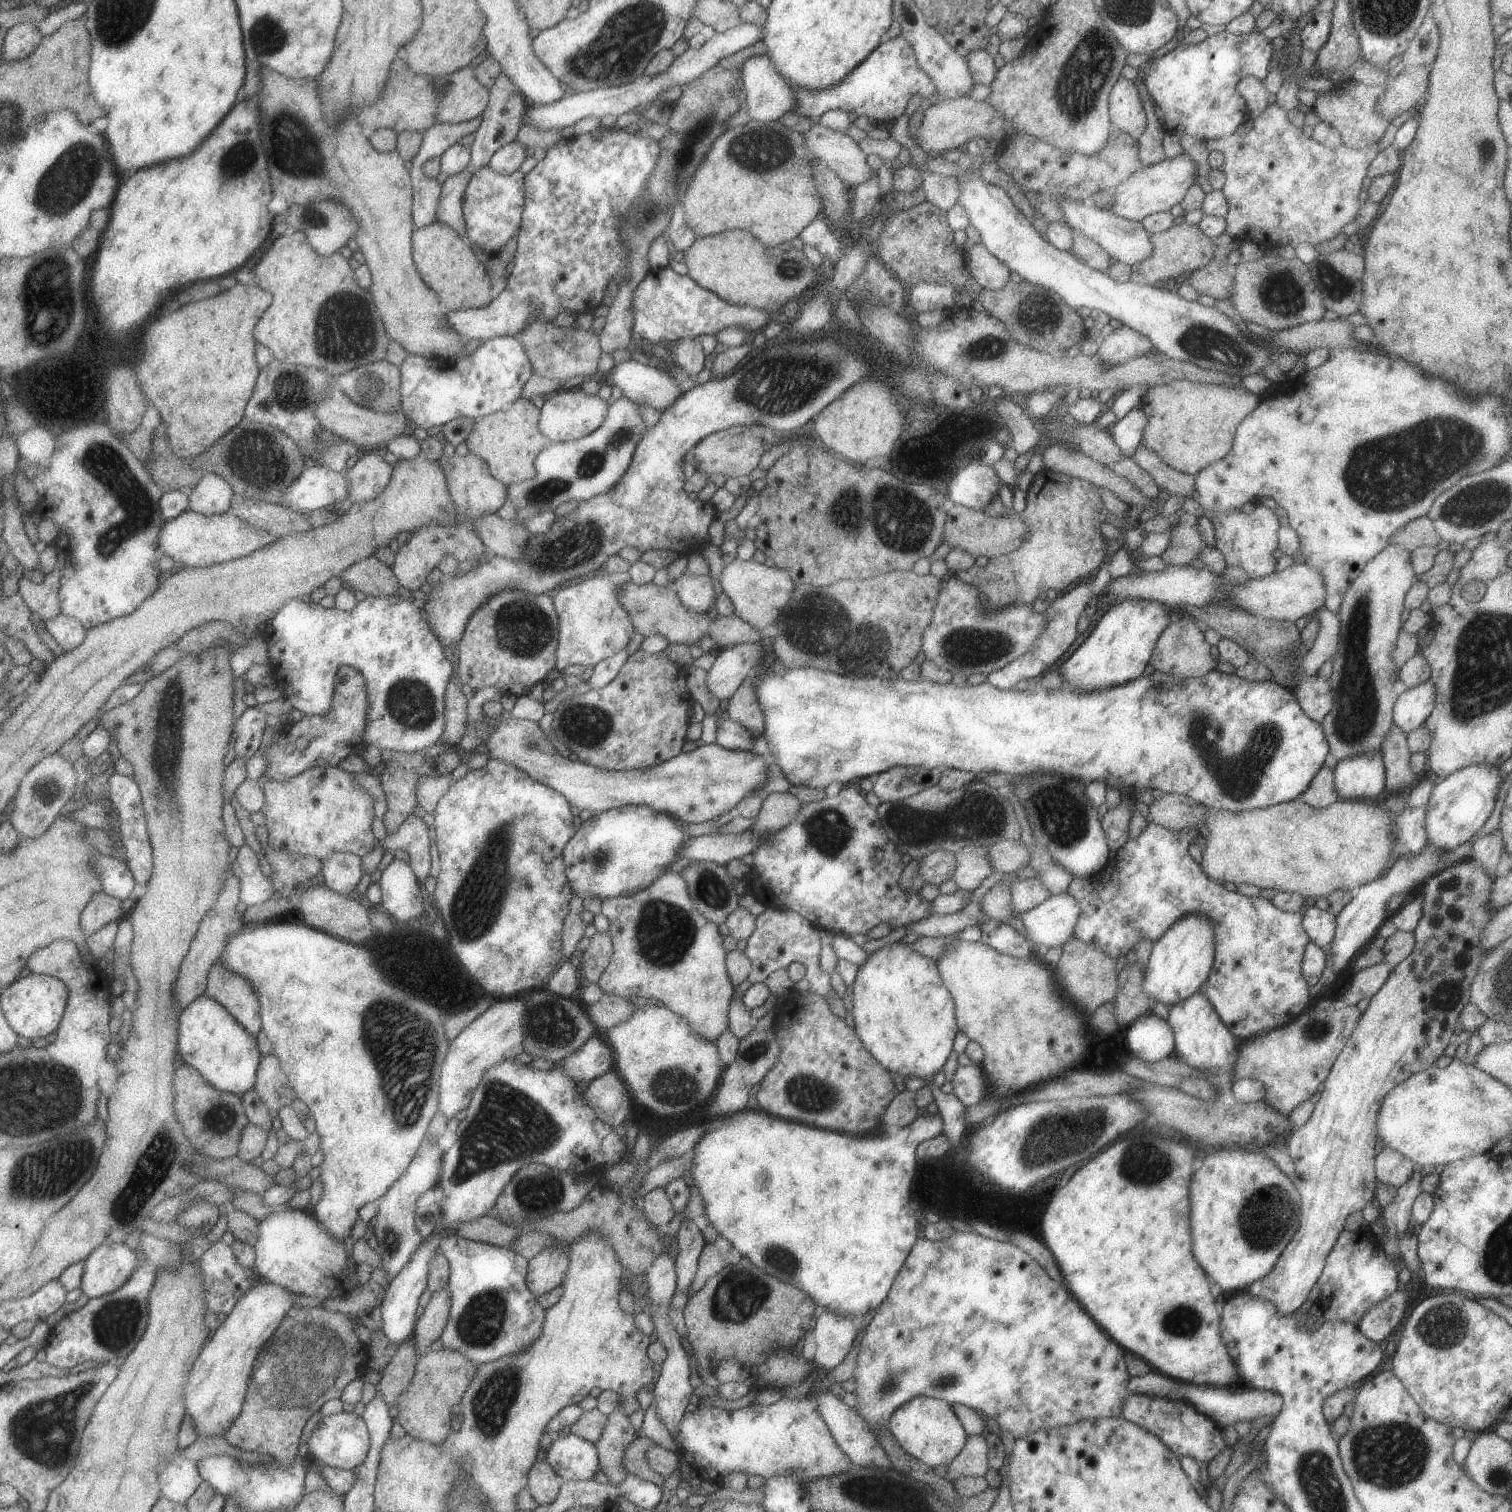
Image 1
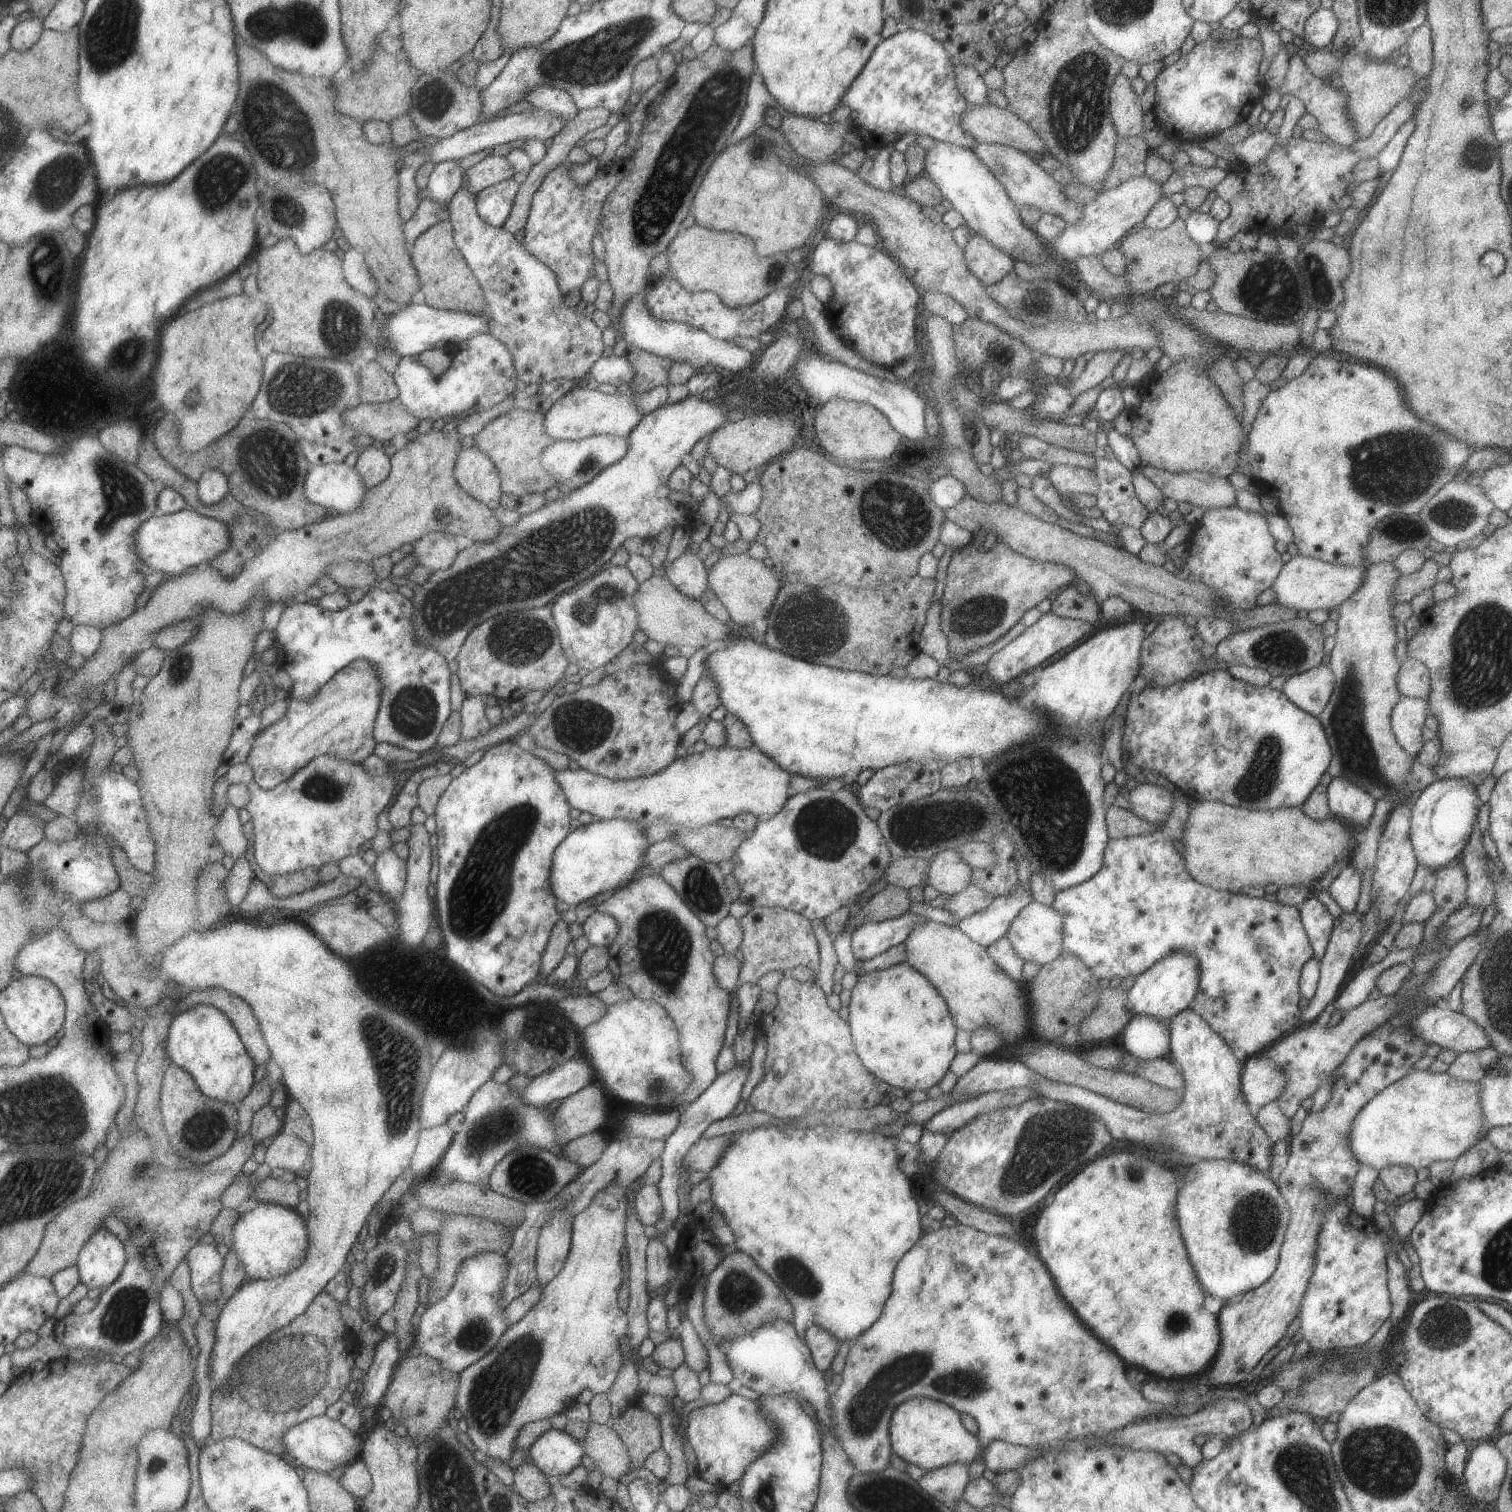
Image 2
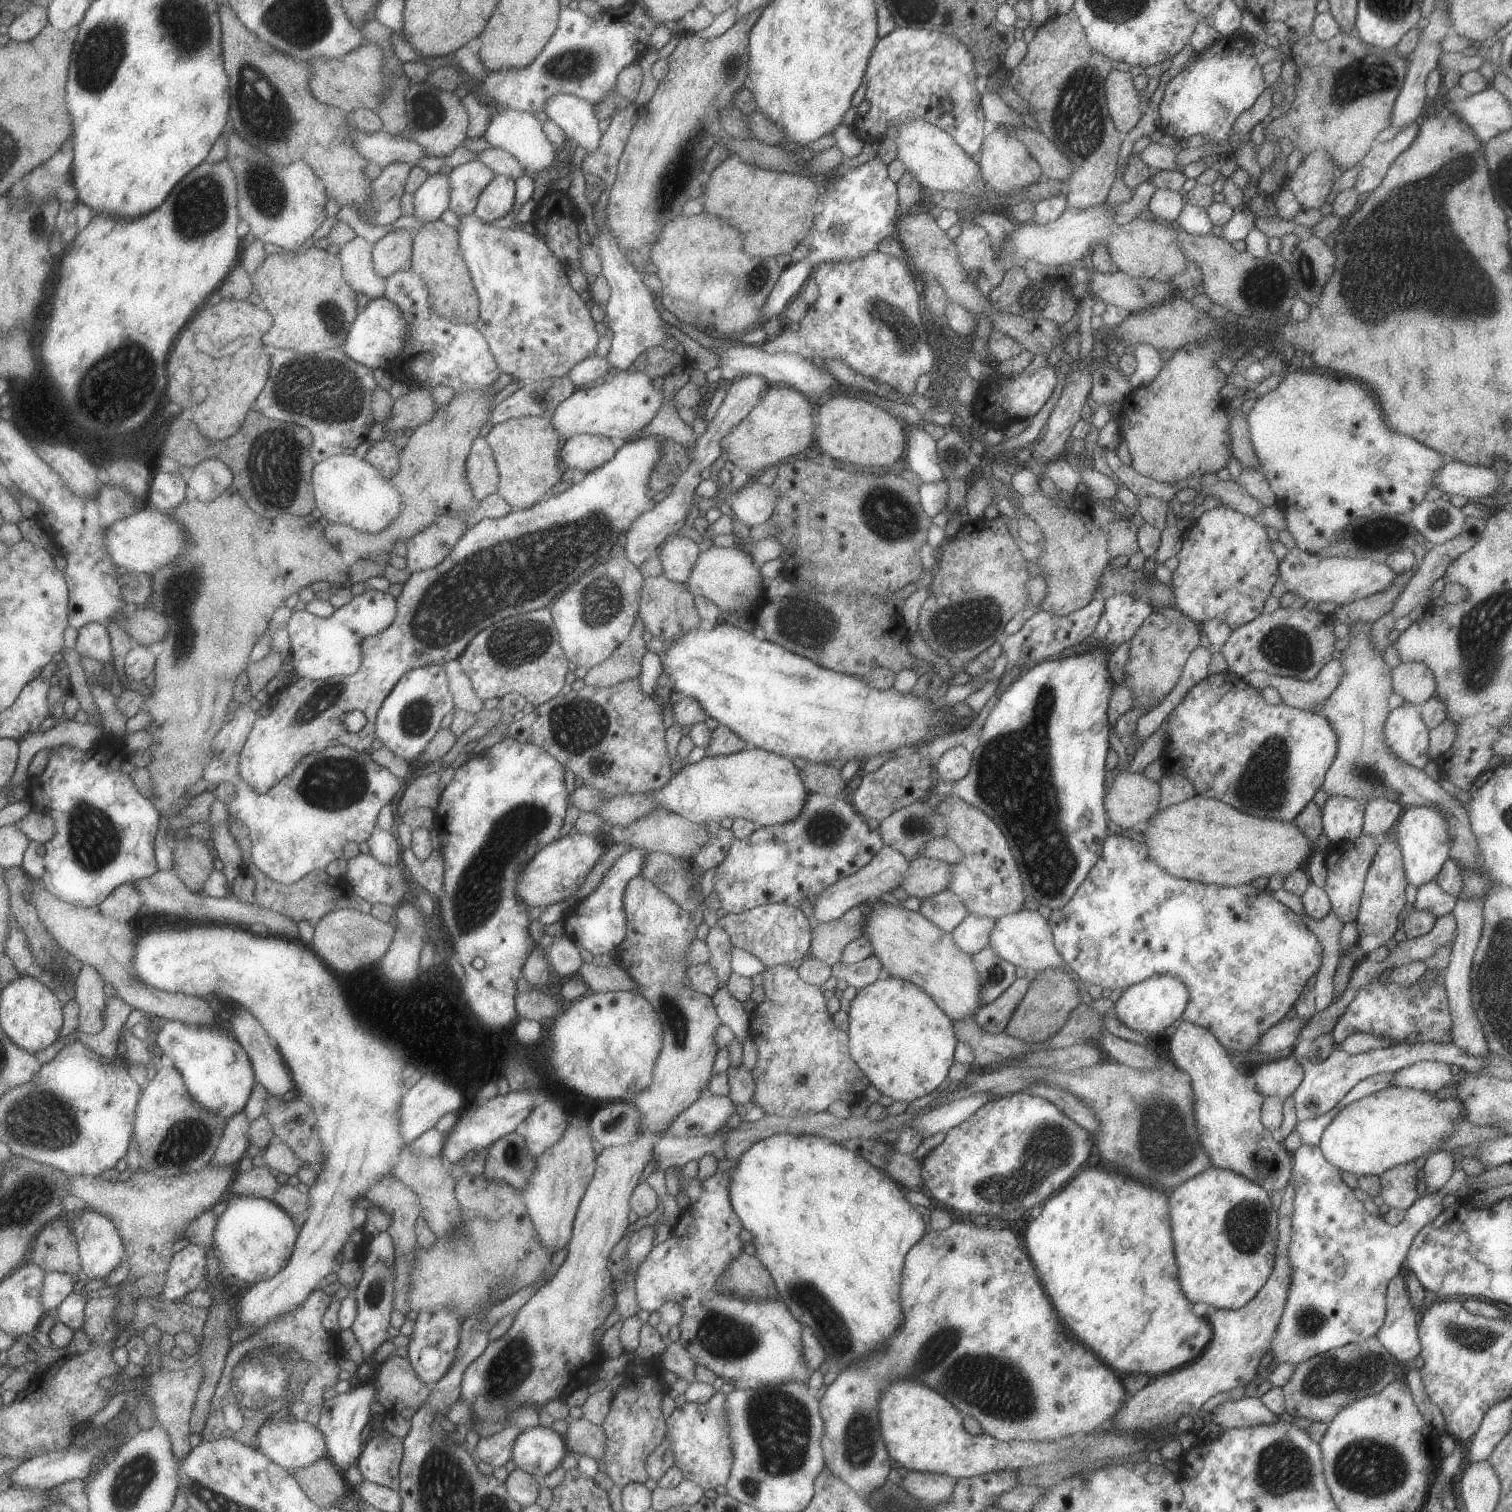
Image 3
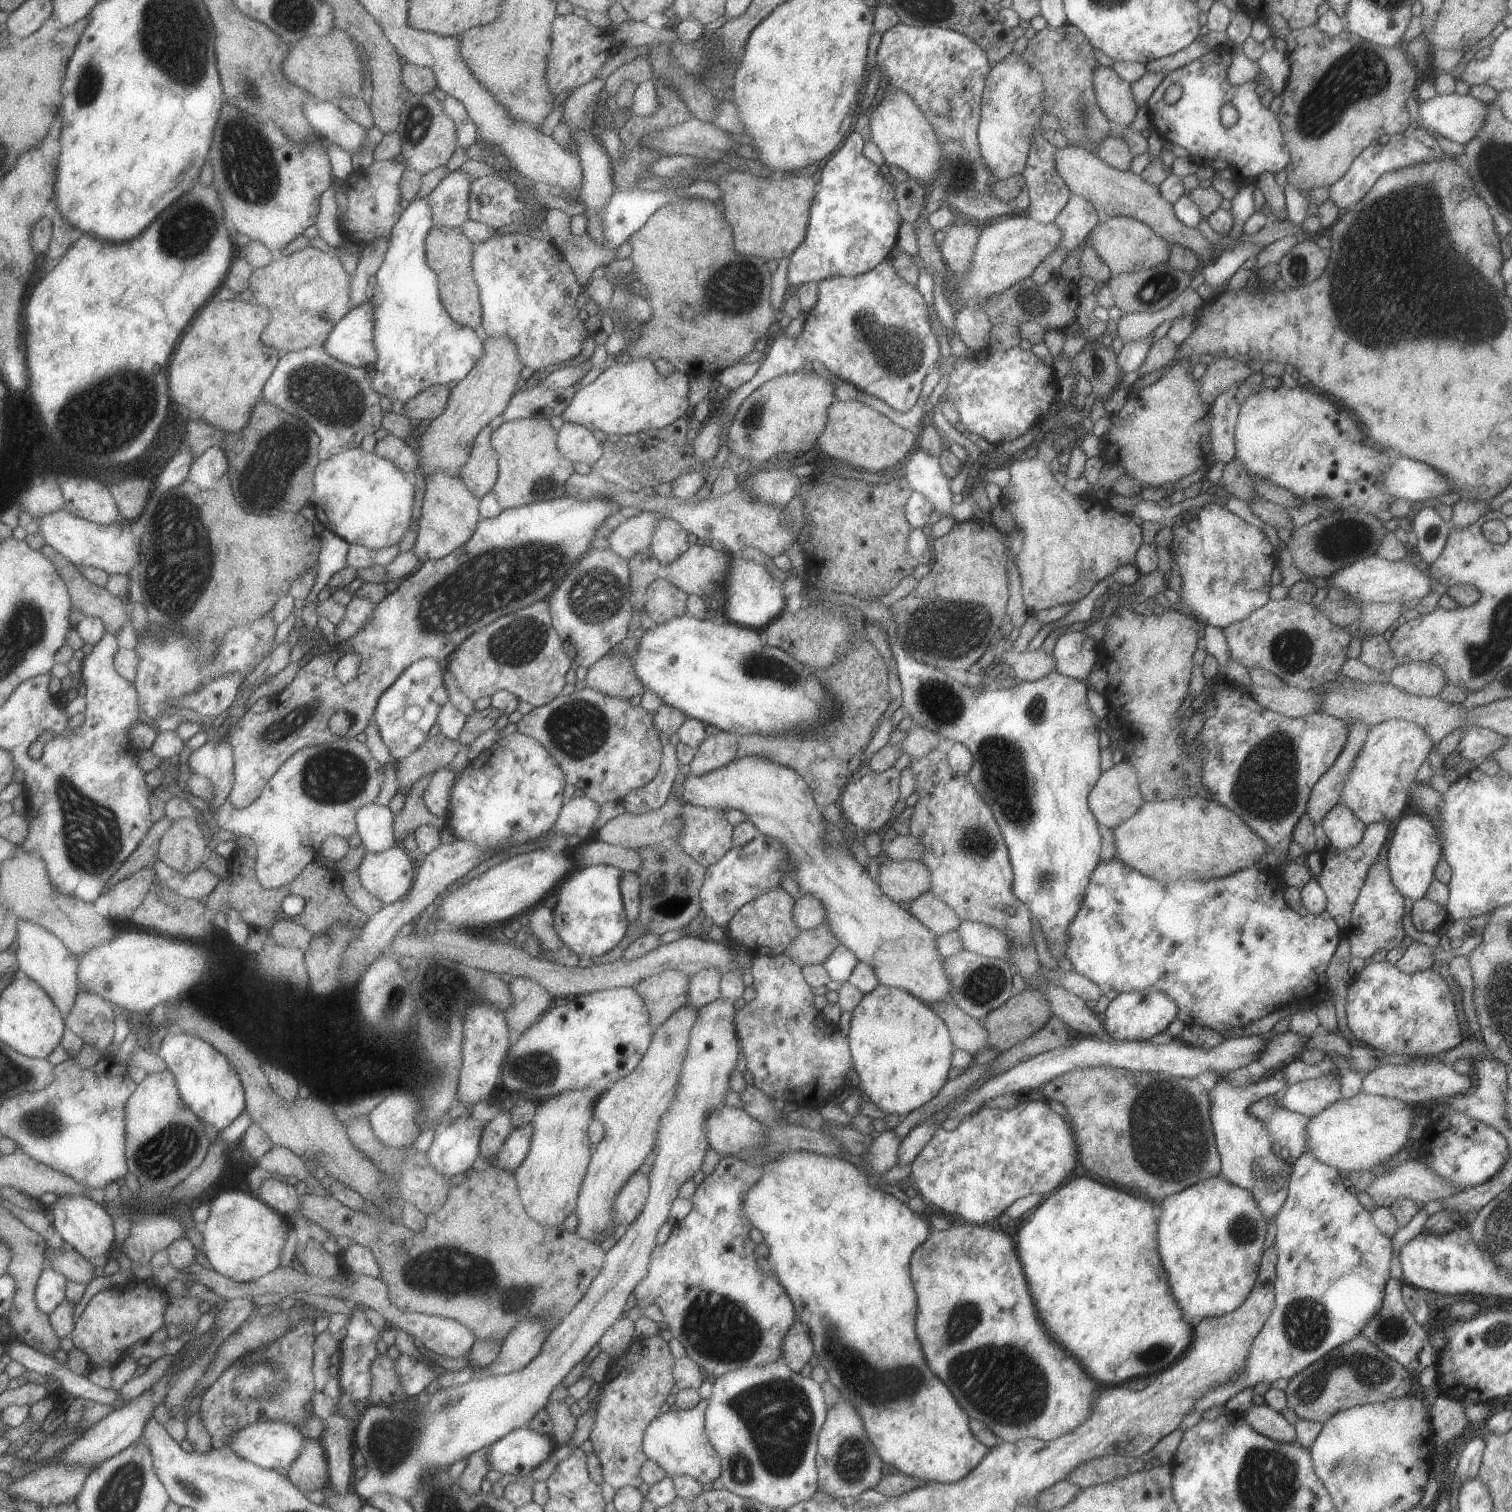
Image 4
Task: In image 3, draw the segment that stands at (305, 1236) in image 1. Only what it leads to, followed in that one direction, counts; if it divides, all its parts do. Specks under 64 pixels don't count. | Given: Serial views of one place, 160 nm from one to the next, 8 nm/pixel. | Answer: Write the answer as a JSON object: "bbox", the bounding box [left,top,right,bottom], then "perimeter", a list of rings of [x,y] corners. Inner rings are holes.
{"bbox":[214,1195,297,1286],"perimeter":[[[235,1195],[227,1198],[226,1203],[226,1209],[217,1222],[214,1235],[214,1248],[225,1267],[223,1274],[233,1276],[239,1281],[246,1283],[247,1286],[271,1279],[273,1276],[278,1275],[290,1260],[289,1254],[291,1254],[291,1250],[293,1250],[295,1240],[297,1239],[297,1230],[295,1230],[290,1216],[277,1204],[260,1197]]]}

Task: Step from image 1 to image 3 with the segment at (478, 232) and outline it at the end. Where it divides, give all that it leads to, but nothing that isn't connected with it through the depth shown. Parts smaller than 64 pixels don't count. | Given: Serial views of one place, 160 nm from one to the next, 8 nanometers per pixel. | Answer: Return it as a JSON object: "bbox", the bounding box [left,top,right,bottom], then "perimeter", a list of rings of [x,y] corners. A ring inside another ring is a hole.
{"bbox":[474,175,515,223],"perimeter":[[[496,175],[479,194],[474,214],[486,223],[503,218],[513,208],[515,180]]]}

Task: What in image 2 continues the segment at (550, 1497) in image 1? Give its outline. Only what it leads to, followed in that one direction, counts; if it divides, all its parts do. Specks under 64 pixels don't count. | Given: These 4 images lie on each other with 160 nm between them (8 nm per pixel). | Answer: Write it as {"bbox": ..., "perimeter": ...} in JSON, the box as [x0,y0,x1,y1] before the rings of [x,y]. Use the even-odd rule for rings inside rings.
{"bbox":[511,1462,551,1502],"perimeter":[[[524,1462],[513,1471],[511,1488],[525,1502],[537,1501],[551,1493],[548,1480],[533,1464]]]}

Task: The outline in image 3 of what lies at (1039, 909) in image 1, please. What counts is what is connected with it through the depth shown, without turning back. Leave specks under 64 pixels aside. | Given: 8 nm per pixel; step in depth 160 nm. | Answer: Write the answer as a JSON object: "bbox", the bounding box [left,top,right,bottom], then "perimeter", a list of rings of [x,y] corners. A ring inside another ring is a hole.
{"bbox":[987,909,1092,1004],"perimeter":[[[1022,909],[1013,914],[1007,914],[995,919],[995,926],[989,932],[987,947],[991,948],[999,958],[1009,962],[1013,967],[1021,967],[1027,973],[1035,974],[1045,968],[1061,968],[1069,974],[1073,984],[1077,982],[1080,1003],[1089,1004],[1092,998],[1088,994],[1087,986],[1083,984],[1077,974],[1063,962],[1061,956],[1055,950],[1052,942],[1052,934],[1048,921],[1037,911]]]}

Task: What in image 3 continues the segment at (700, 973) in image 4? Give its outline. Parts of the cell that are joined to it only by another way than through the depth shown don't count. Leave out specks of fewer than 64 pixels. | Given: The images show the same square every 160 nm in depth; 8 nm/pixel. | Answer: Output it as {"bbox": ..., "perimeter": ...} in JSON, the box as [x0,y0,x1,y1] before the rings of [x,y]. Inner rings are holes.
{"bbox":[704,926,732,988],"perimeter":[[[713,926],[709,928],[709,933],[704,942],[709,950],[710,958],[707,964],[715,972],[715,978],[719,982],[719,988],[726,986],[727,980],[732,973],[729,961],[729,952],[732,950],[729,936],[725,934],[723,928]]]}

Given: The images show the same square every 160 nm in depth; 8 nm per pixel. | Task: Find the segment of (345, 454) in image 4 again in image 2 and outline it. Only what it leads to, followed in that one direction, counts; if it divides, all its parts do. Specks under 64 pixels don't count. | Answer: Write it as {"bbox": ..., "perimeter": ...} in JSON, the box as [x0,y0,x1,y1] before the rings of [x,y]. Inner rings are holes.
{"bbox":[303,462,368,514],"perimeter":[[[345,462],[340,464],[323,464],[313,465],[305,476],[303,482],[303,496],[312,504],[337,514],[351,514],[355,508],[359,508],[363,504],[363,498],[367,494],[368,489],[363,486],[361,476],[357,474],[355,466],[347,466]]]}

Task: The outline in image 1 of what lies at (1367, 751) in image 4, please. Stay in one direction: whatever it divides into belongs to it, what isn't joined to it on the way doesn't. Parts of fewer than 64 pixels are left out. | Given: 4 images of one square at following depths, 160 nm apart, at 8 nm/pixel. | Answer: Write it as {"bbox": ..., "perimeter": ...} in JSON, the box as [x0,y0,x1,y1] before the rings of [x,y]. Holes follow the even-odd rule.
{"bbox":[1392,682,1435,734],"perimeter":[[[1423,682],[1414,688],[1400,688],[1392,707],[1392,724],[1403,734],[1424,725],[1433,710],[1435,688],[1433,682]]]}

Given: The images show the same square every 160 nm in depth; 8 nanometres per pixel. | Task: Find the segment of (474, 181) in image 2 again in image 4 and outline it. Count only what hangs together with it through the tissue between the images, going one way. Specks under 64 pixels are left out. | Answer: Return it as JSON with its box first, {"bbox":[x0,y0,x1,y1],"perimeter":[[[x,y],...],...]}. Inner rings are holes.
{"bbox":[427,168,473,227],"perimeter":[[[459,168],[446,173],[427,196],[432,221],[439,227],[459,227],[468,218],[468,196],[473,178]]]}

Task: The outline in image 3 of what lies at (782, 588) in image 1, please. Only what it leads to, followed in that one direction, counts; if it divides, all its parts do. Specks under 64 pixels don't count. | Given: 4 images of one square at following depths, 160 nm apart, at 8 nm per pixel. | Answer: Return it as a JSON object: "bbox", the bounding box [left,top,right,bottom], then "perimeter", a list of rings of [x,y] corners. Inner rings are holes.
{"bbox":[684,545,766,612],"perimeter":[[[712,545],[703,552],[699,552],[689,578],[684,585],[693,596],[707,598],[723,612],[749,612],[755,606],[761,606],[759,601],[763,594],[766,581],[761,577],[759,565],[752,560],[751,554],[745,554],[739,548],[717,548]]]}

